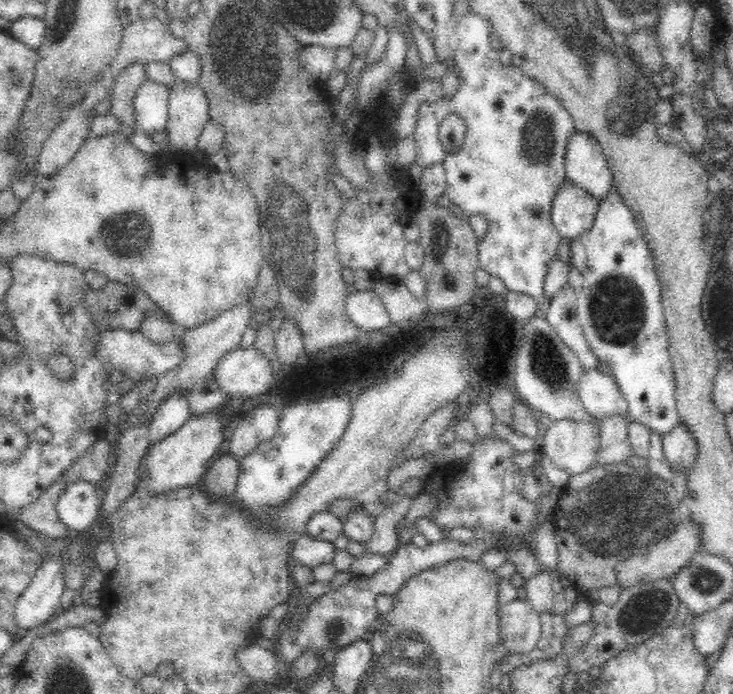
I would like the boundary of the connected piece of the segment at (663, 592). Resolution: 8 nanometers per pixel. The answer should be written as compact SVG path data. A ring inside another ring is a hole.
M674 576L672 578L662 578L656 582L640 582L636 586L630 586L620 592L620 598L614 606L606 606L602 602L592 602L592 622L598 624L598 630L590 644L584 650L576 650L568 658L568 670L570 672L590 672L590 668L600 668L604 666L612 656L620 654L628 646L638 646L652 636L660 634L666 630L674 616L678 614L680 600L674 588Z

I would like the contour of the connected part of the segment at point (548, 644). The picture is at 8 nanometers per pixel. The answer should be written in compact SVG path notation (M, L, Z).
M540 612L540 624L542 624L542 634L538 638L538 644L528 652L528 654L512 654L506 652L502 660L496 664L502 676L510 676L514 670L520 666L540 662L540 660L552 660L560 654L564 636L566 636L566 624L564 624L564 614L552 614L552 612Z

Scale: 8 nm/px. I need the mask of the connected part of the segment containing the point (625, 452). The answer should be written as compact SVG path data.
M612 414L604 418L604 422L600 424L600 446L604 446L604 450L596 454L598 464L614 466L622 464L624 458L634 456L628 436L628 424L630 424L628 416Z

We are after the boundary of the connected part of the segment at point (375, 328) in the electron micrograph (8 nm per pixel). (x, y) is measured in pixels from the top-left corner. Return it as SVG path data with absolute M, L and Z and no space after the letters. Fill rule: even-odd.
M372 288L366 292L350 292L346 298L346 312L348 318L360 326L362 332L380 332L386 330L388 326L380 326L380 312L388 314L388 308L384 304L384 298Z

